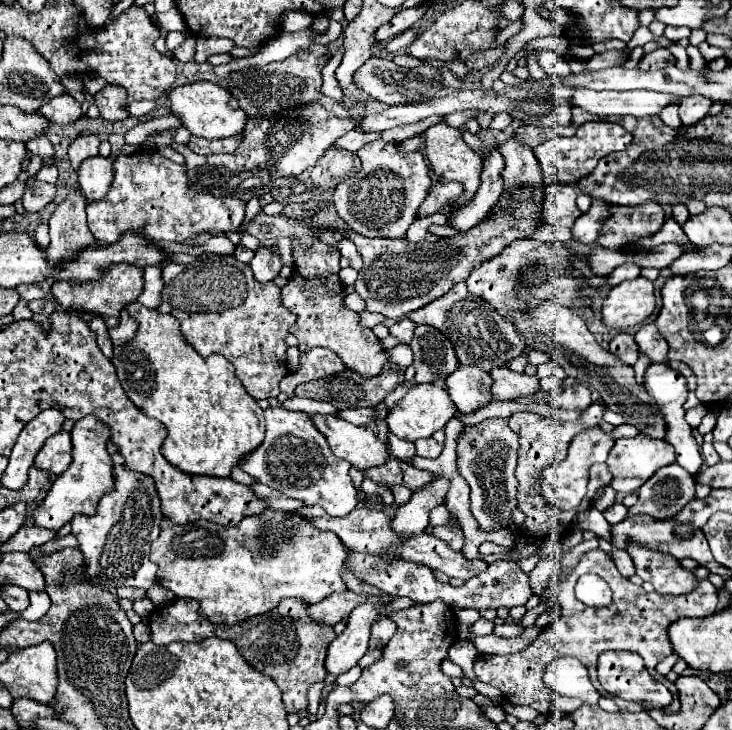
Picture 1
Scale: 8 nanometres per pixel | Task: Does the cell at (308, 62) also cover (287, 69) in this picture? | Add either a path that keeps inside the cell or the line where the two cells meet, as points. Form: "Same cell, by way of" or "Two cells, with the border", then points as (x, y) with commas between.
Same cell, by way of (297, 68)

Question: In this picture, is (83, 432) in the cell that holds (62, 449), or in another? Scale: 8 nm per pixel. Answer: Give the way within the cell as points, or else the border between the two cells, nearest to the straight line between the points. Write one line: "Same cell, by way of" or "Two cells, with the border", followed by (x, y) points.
Two cells, with the border (54, 477), (63, 474), (68, 469), (68, 466), (70, 466), (70, 464), (72, 463), (73, 444), (71, 431)

